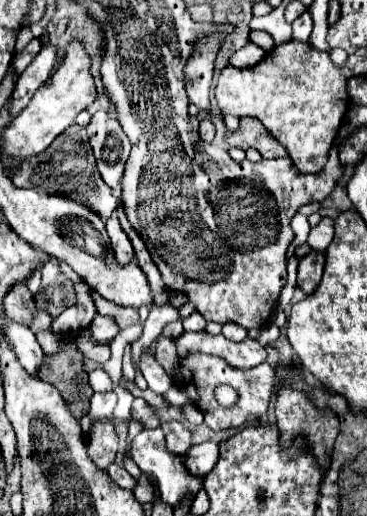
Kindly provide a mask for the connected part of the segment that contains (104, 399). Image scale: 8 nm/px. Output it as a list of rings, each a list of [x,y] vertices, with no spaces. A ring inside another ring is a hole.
[[[95,393],[91,397],[91,407],[89,407],[89,419],[91,421],[105,421],[113,417],[113,409],[117,403],[115,393]]]

